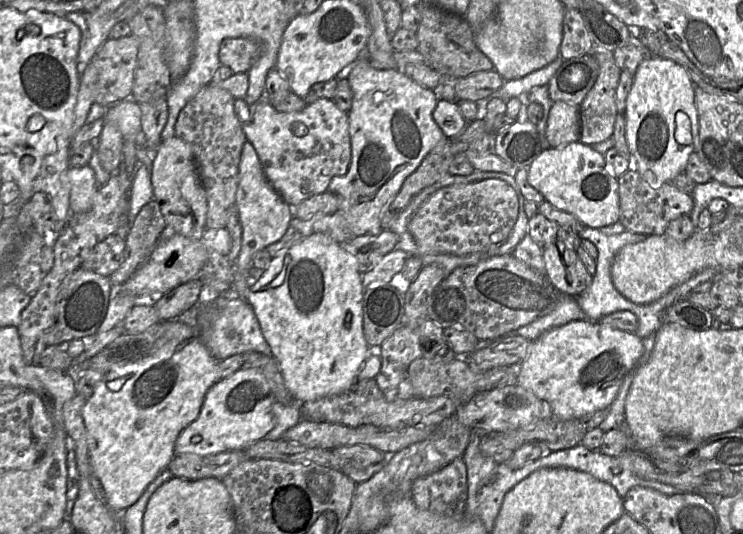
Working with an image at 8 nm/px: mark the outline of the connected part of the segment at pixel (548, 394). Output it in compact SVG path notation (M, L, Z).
M575 320L553 328L531 342L525 360L518 366L515 383L546 401L554 418L584 420L595 411L609 407L625 375L634 368L642 354L643 342L635 333L613 329L599 321Z

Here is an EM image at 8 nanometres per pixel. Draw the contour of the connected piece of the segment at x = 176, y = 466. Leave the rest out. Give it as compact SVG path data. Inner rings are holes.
M228 450L213 455L176 454L167 469L173 476L188 480L222 479L232 469L250 457L244 451Z

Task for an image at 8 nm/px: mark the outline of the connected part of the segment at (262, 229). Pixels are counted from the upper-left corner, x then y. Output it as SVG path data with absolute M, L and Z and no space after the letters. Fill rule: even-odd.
M246 141L239 163L239 182L236 192L237 215L242 227L242 245L235 263L235 276L227 292L237 292L238 298L248 302L250 287L247 285L255 254L279 241L287 231L294 216L293 207L273 188L267 179L263 166L253 145Z

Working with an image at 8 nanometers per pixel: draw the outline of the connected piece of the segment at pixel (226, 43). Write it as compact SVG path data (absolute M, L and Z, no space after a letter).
M227 38L221 42L219 60L234 73L248 73L262 53L263 44L256 38Z

